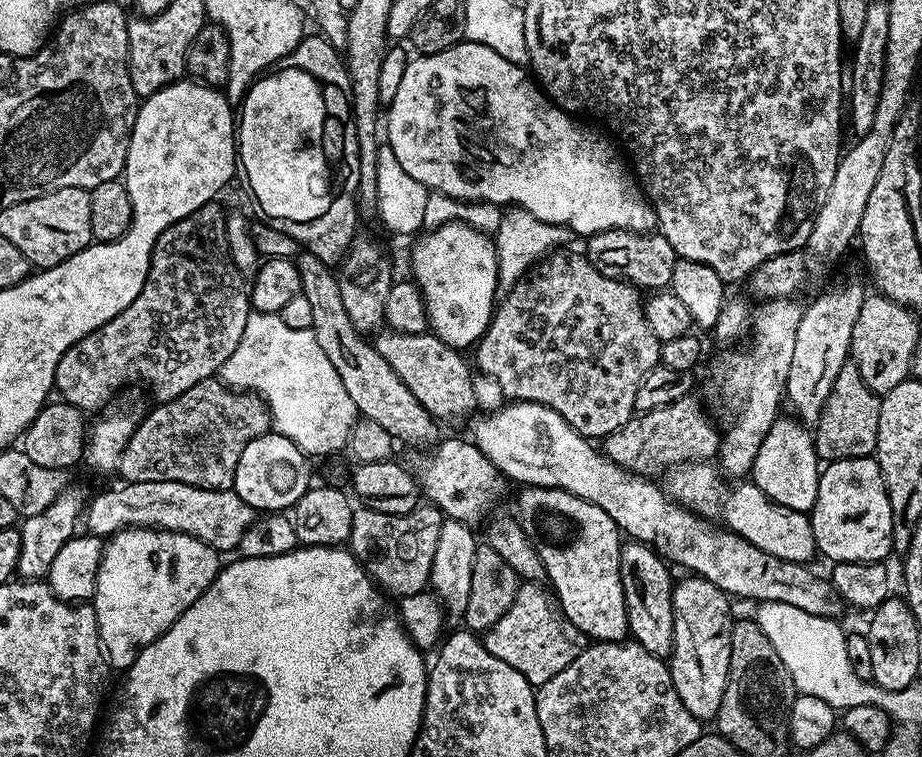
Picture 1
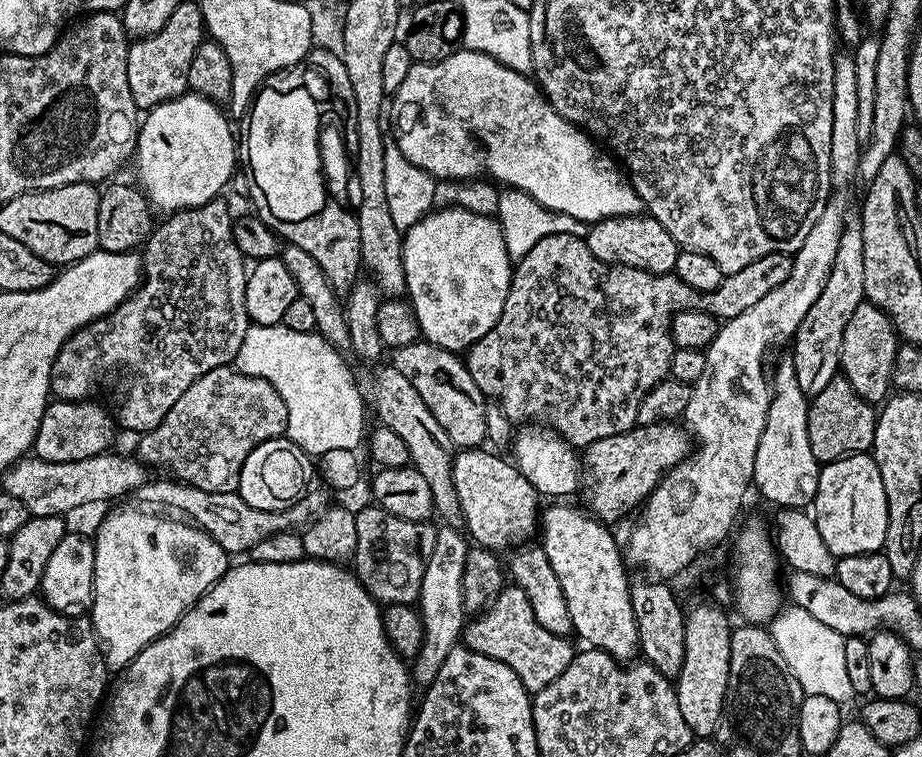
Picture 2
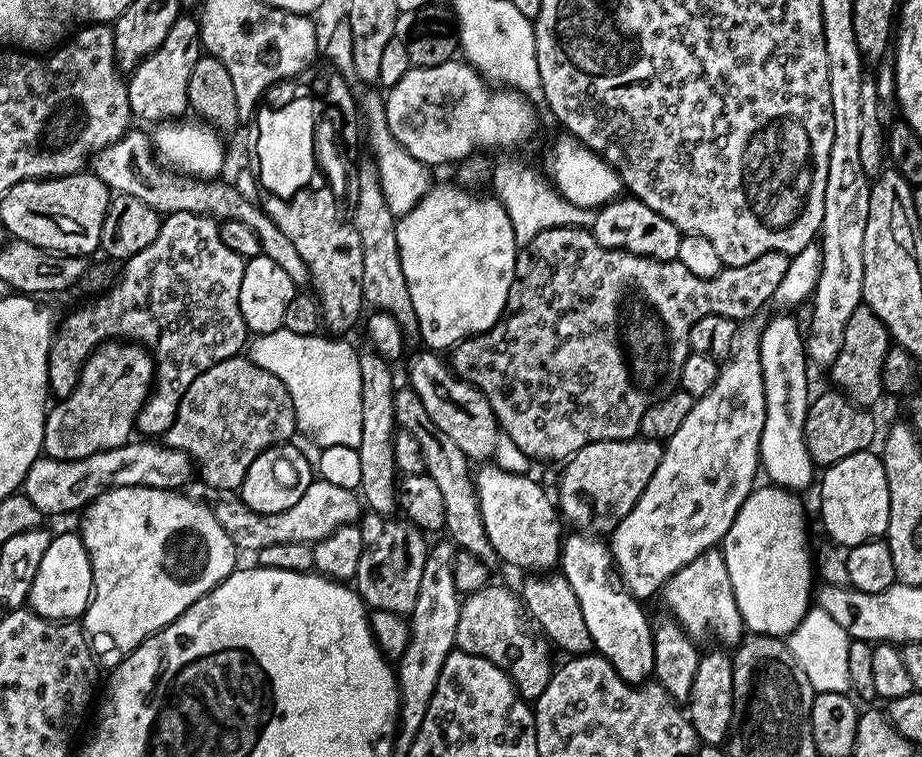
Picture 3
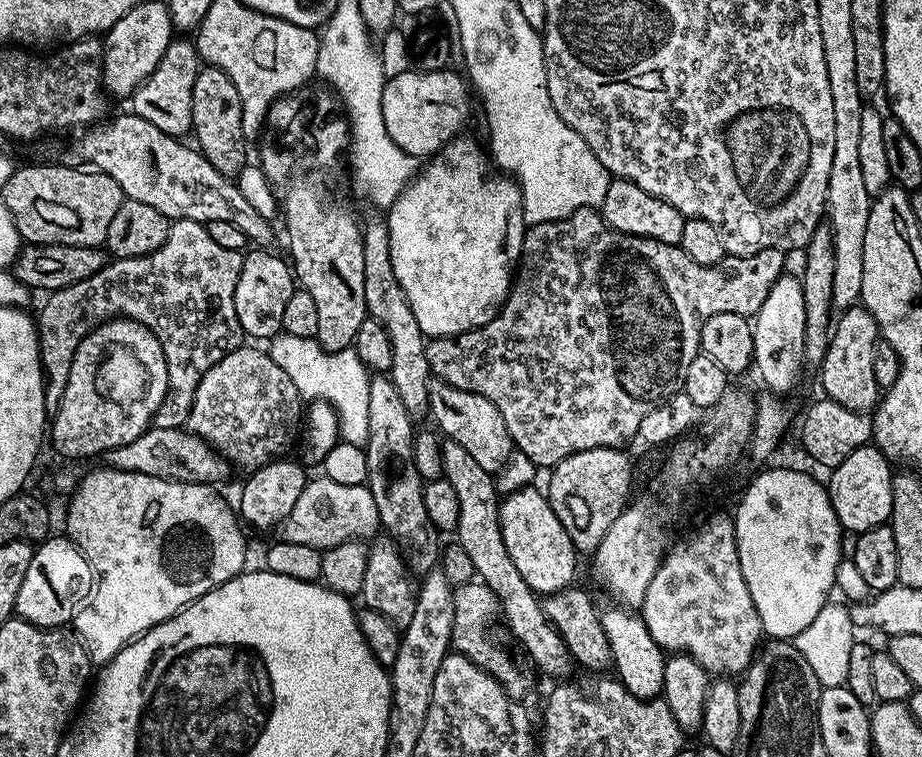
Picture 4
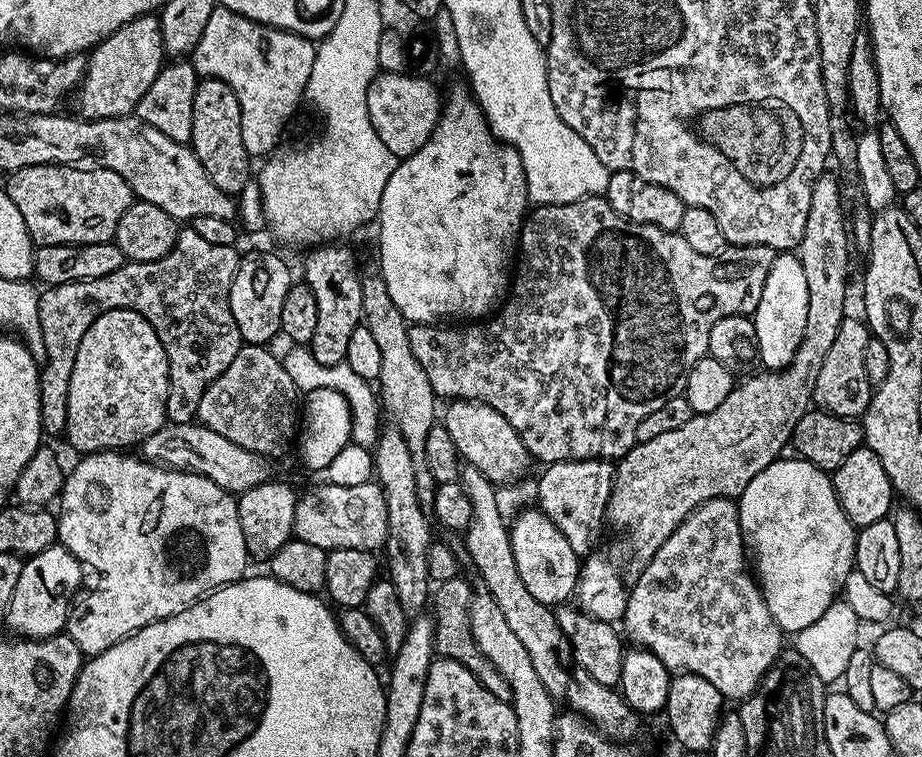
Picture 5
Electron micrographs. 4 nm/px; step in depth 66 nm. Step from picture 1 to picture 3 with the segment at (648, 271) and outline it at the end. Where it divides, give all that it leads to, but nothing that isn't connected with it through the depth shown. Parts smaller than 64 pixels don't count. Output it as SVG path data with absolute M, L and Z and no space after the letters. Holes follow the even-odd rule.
M631 194L601 206L591 217L590 231L603 248L622 250L635 256L649 256L652 260L675 260L682 235L674 226L674 222L662 218L658 210L650 210L646 202Z

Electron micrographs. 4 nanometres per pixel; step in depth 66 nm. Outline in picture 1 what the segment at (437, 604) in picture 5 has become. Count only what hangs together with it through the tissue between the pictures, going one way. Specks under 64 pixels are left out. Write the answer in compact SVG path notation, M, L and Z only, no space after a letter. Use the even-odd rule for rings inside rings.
M536 582L521 583L510 610L506 610L506 614L502 614L502 618L498 618L498 622L494 622L494 626L482 636L486 650L490 650L494 658L506 662L506 666L514 666L514 670L533 686L550 682L554 674L562 674L562 670L566 670L566 666L570 666L586 647L584 633L578 630L578 626L562 619L553 597L540 587Z

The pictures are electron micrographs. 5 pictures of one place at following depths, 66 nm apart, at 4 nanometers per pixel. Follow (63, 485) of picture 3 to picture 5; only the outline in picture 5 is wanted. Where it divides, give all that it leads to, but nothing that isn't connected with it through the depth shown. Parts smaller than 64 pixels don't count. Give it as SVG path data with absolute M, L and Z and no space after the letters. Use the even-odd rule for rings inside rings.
M193 422L191 424L165 423L150 438L146 438L142 445L143 459L152 464L159 464L166 468L176 468L179 472L193 472L210 478L218 486L222 486L233 494L250 490L254 486L264 484L273 479L269 458L236 445L222 434L215 433L206 425Z

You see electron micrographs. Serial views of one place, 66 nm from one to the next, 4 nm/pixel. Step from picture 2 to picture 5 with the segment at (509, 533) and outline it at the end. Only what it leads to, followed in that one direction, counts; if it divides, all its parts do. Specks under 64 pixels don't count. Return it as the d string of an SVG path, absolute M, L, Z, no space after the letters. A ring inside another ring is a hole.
M529 506L511 523L510 531L514 562L518 566L518 574L522 574L522 582L526 582L526 590L530 590L530 594L534 594L538 602L549 606L563 605L567 601L564 599L567 596L569 599L575 593L582 560L574 554L574 550L570 550L570 542L566 542L562 530L558 530L558 526L554 526L554 522L550 522L550 518L546 518L546 514L539 507Z

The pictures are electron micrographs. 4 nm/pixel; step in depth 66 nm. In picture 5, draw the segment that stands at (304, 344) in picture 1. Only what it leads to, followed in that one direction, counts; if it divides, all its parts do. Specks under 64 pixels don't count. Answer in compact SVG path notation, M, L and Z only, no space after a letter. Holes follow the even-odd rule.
M292 346L289 349L288 353L283 354L282 361L286 372L293 378L299 391L307 394L319 388L338 390L348 399L348 404L352 407L351 443L371 450L375 449L382 427L382 421L380 421L382 404L374 391L373 385L369 381L360 378L358 374L354 374L354 370L350 368L347 362L335 364L334 366L322 366L322 362L318 362L318 358L314 358L311 347Z

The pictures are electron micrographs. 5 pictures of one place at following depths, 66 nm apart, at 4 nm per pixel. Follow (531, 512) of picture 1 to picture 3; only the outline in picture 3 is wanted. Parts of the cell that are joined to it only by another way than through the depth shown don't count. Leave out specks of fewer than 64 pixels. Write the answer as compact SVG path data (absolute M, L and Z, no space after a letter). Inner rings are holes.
M591 534L571 535L563 537L558 568L566 582L570 582L574 594L578 594L593 649L608 660L610 666L614 666L616 673L627 684L645 683L654 670L653 621L648 621L645 605L618 583L609 545Z

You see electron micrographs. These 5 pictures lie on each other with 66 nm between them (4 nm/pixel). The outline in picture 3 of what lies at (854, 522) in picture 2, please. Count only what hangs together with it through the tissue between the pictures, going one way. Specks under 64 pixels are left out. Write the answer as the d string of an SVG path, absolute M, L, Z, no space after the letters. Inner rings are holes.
M875 451L850 454L842 462L834 462L823 469L824 477L820 480L820 520L828 531L833 545L847 550L867 540L879 540L887 533L890 518L890 490L886 486L884 461Z

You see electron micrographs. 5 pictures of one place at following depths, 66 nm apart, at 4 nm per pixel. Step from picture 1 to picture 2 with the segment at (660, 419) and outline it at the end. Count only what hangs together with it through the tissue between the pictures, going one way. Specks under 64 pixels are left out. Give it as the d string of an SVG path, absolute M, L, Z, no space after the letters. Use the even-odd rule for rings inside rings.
M679 423L641 424L629 432L614 434L588 445L582 452L586 475L582 480L583 503L587 511L601 522L620 520L627 512L643 505L660 485L665 472L683 464L690 455L690 436Z

